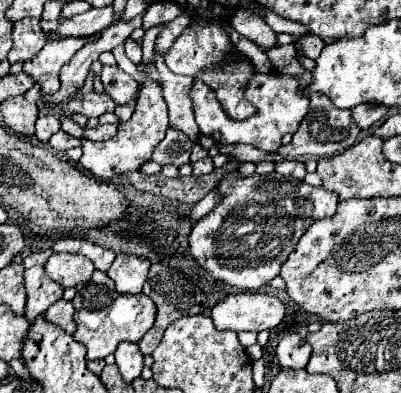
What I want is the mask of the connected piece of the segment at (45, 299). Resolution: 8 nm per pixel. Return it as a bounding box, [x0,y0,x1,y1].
[24,266,64,322]

